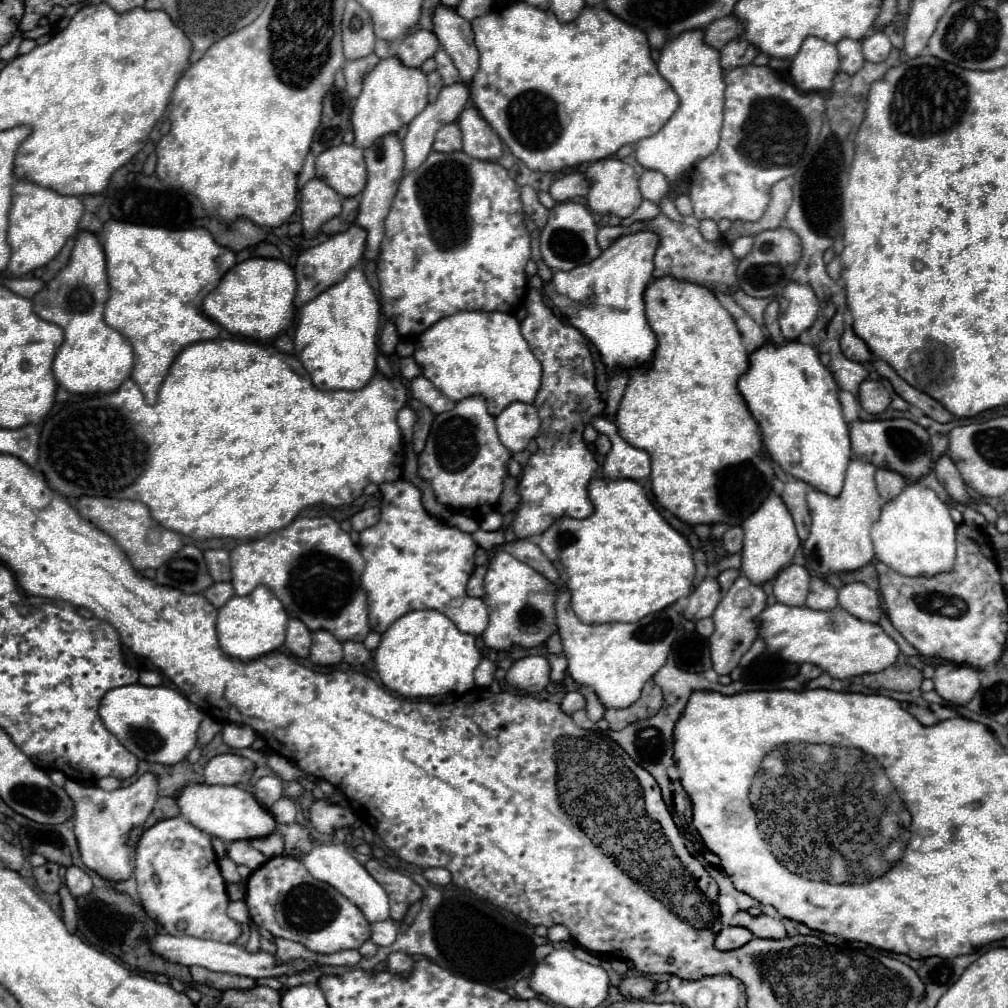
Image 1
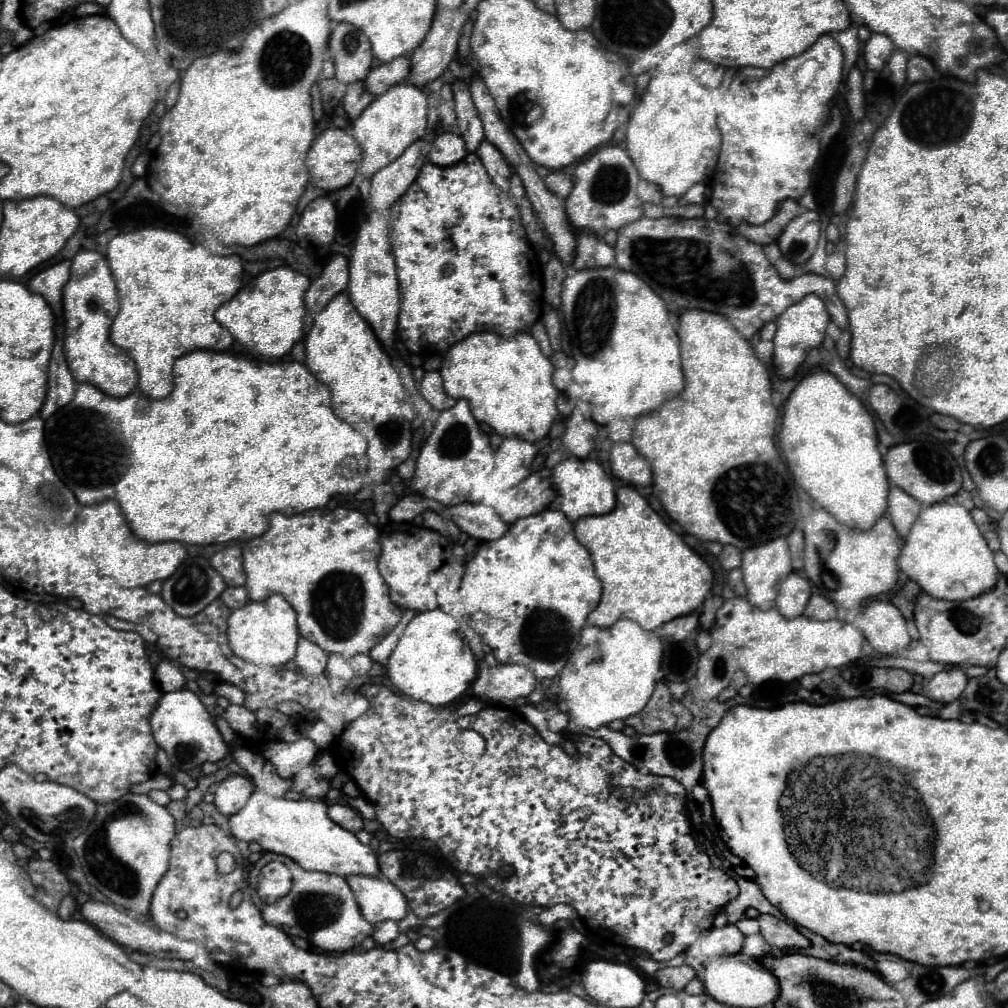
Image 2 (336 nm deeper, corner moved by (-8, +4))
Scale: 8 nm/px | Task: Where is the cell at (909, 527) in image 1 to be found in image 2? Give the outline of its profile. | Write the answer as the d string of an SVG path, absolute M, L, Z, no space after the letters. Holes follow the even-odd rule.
M952 500L938 502L920 512L904 542L898 566L926 594L950 602L970 600L994 590L1000 576L994 564L994 552L988 548L970 512Z

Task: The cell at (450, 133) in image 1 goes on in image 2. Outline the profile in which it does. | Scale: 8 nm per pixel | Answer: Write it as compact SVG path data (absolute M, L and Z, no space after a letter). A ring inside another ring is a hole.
M444 132L434 140L432 150L428 152L428 160L436 166L454 166L464 160L466 154L468 150L464 146L464 140L454 132Z

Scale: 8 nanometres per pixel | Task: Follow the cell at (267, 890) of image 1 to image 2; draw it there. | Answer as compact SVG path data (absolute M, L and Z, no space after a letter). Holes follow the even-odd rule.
M272 856L274 860L280 860L286 864L294 874L294 886L292 890L274 904L262 904L262 916L268 924L278 926L290 936L306 938L310 944L328 950L328 952L346 952L356 946L366 936L372 936L374 926L366 922L360 914L360 908L354 900L354 894L348 886L348 882L342 876L324 874L324 872L308 872L302 870L294 860L284 856Z

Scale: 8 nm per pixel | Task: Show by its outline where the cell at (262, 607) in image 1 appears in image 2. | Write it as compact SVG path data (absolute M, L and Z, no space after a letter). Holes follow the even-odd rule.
M272 594L264 602L248 602L228 618L228 642L232 652L256 666L284 666L296 656L298 638L296 612L280 594Z

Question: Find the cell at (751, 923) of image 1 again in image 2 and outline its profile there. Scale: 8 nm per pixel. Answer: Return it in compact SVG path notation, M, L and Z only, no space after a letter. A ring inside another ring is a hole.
M758 916L760 922L760 932L764 936L764 940L770 946L776 948L808 948L810 940L806 936L802 936L792 924L776 918L776 916Z

